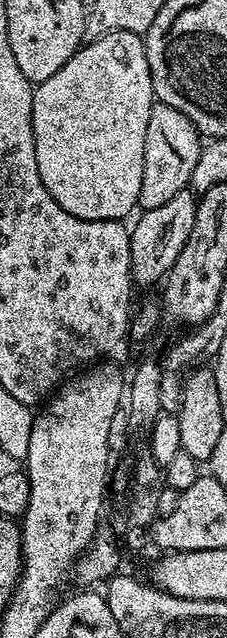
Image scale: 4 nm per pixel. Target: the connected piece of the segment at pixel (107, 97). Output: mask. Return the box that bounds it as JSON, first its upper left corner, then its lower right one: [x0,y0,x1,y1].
[32,29,156,221]

